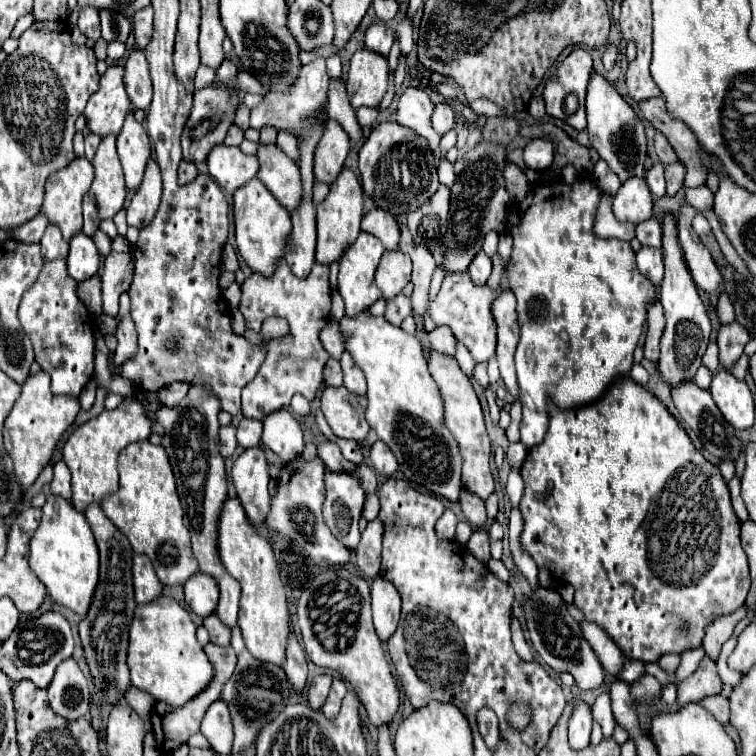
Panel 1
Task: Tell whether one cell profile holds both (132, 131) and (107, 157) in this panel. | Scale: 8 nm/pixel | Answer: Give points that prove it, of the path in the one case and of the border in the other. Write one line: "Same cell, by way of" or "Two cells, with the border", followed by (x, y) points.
Two cells, with the border (117, 136), (116, 148), (120, 157), (120, 162), (124, 173), (124, 180), (128, 190)

